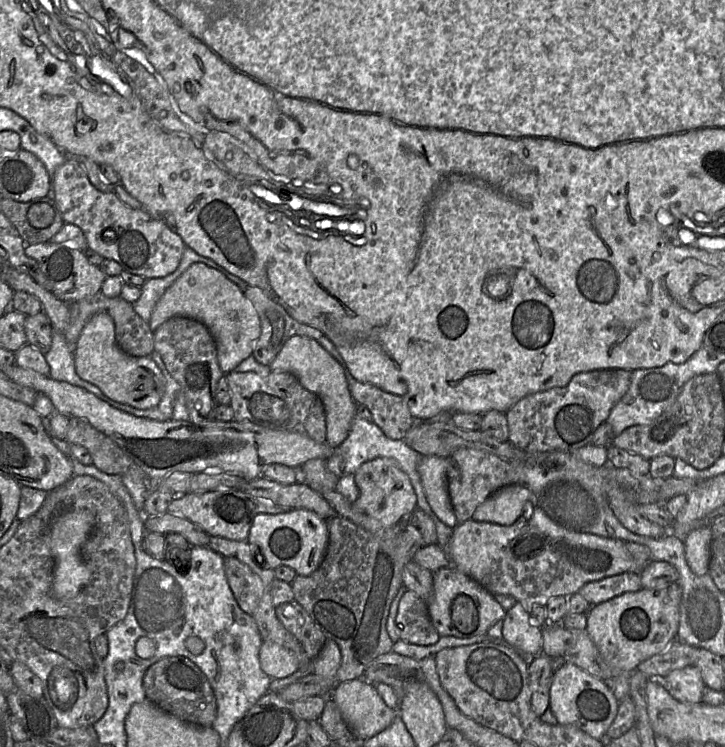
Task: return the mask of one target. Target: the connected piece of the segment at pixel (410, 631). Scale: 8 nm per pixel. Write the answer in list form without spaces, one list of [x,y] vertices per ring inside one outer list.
[[[406,589],[400,598],[396,627],[399,639],[415,645],[431,645],[440,636],[429,617],[426,602]]]

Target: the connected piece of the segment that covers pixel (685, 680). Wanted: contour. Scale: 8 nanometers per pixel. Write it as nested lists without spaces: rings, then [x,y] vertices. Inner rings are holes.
[[[696,666],[673,670],[663,677],[661,682],[676,700],[687,703],[702,702],[703,690],[706,685]]]

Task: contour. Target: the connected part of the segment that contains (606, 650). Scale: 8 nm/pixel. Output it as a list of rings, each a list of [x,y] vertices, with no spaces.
[[[675,582],[661,589],[641,588],[591,605],[585,630],[603,660],[613,671],[613,693],[618,702],[629,696],[629,676],[637,666],[664,652],[676,639],[680,618],[681,586]]]

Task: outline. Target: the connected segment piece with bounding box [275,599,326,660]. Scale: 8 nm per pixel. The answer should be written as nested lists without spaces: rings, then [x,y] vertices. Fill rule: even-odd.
[[[295,599],[276,606],[275,612],[284,627],[299,640],[309,660],[313,660],[323,648],[326,637],[309,614]]]

